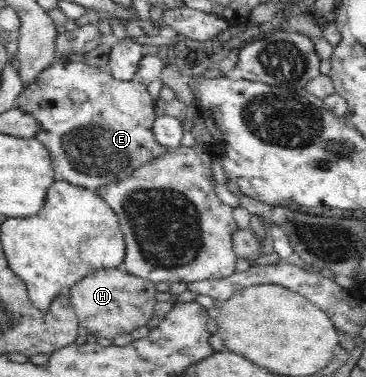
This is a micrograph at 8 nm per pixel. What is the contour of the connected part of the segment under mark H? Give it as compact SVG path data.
M123 266L110 270L96 270L87 275L67 293L73 309L78 317L78 325L97 337L115 339L119 335L130 334L134 329L155 322L155 303L157 303L155 283L145 282Z

